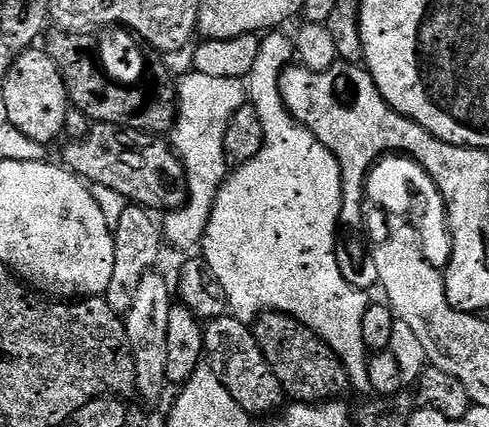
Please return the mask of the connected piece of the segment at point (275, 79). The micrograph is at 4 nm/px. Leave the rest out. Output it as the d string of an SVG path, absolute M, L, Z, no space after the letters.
M272 29L259 40L247 93L249 106L257 109L257 117L261 121L263 147L249 162L238 164L224 179L203 234L201 257L209 265L213 277L217 277L221 289L225 289L227 306L237 321L254 324L264 311L292 315L325 340L333 353L337 353L352 379L354 390L366 392L369 388L369 352L365 337L361 337L361 321L365 321L369 306L368 292L345 281L337 254L337 239L335 243L335 234L341 231L343 174L335 154L321 145L321 141L317 141L315 134L304 123L296 121L285 105L281 77L297 55L294 38L285 32L283 29Z

